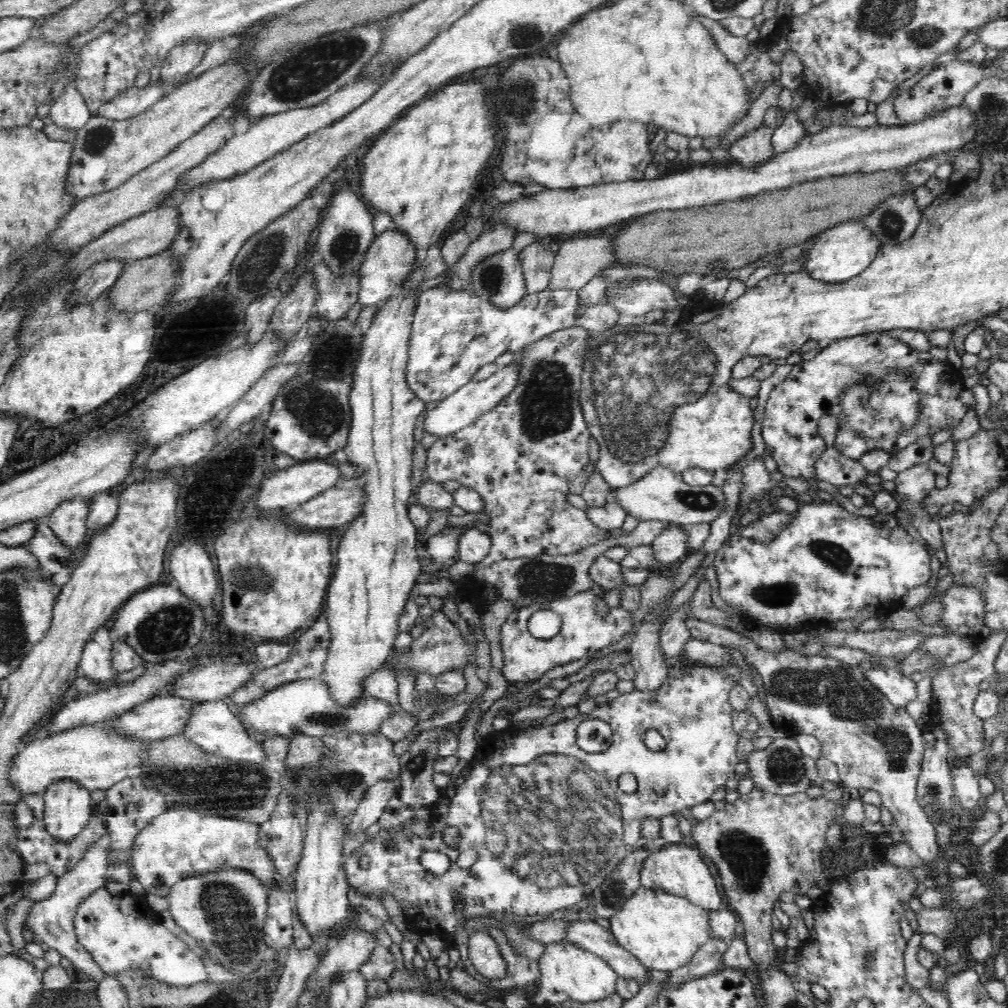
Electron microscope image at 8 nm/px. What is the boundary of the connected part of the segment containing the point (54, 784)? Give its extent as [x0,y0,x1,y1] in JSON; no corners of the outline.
[43,779,91,841]

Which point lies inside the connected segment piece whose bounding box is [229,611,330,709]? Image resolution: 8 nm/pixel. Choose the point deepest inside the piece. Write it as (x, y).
(306, 661)

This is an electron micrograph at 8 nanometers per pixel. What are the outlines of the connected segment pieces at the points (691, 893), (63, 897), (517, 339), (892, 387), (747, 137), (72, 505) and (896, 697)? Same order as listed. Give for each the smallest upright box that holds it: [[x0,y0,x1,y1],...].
[[640,841,722,911],[24,840,108,985],[406,283,623,402],[761,331,969,486],[729,126,775,168],[46,498,92,550],[866,665,918,707]]

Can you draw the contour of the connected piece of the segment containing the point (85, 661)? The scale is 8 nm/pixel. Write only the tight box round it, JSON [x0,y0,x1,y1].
[79,628,120,689]

